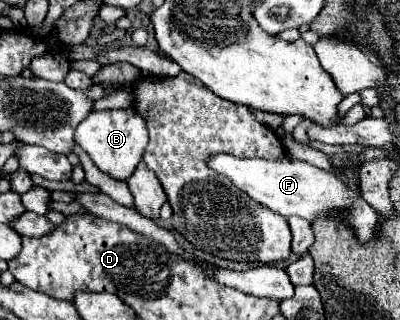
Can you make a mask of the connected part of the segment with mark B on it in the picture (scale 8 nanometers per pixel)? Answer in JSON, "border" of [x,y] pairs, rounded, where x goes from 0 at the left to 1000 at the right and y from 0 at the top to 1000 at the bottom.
{"border":[[[330,334],[300,347],[230,347],[190,397],[190,447],[230,491],[235,516],[295,566],[315,566],[345,509],[355,503],[360,466],[370,453],[370,391],[365,372]]]}

